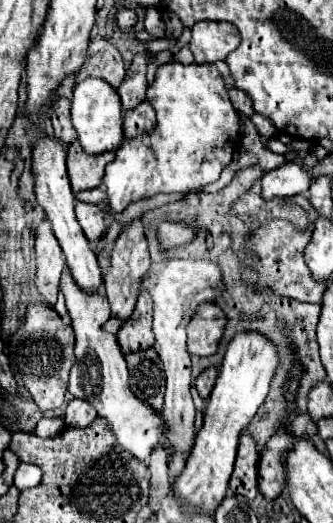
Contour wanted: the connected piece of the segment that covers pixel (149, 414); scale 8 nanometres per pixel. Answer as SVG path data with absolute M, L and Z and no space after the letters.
M62 271L60 291L66 297L66 307L72 319L72 329L76 333L76 363L70 369L68 391L94 405L98 415L108 419L112 433L116 435L118 443L130 451L140 461L148 461L152 449L156 445L166 445L164 437L164 423L162 415L154 413L146 403L138 401L130 387L128 387L128 369L124 361L124 353L116 341L116 335L106 333L102 325L110 319L110 307L106 303L104 293L94 291L86 293L70 279L70 271Z

